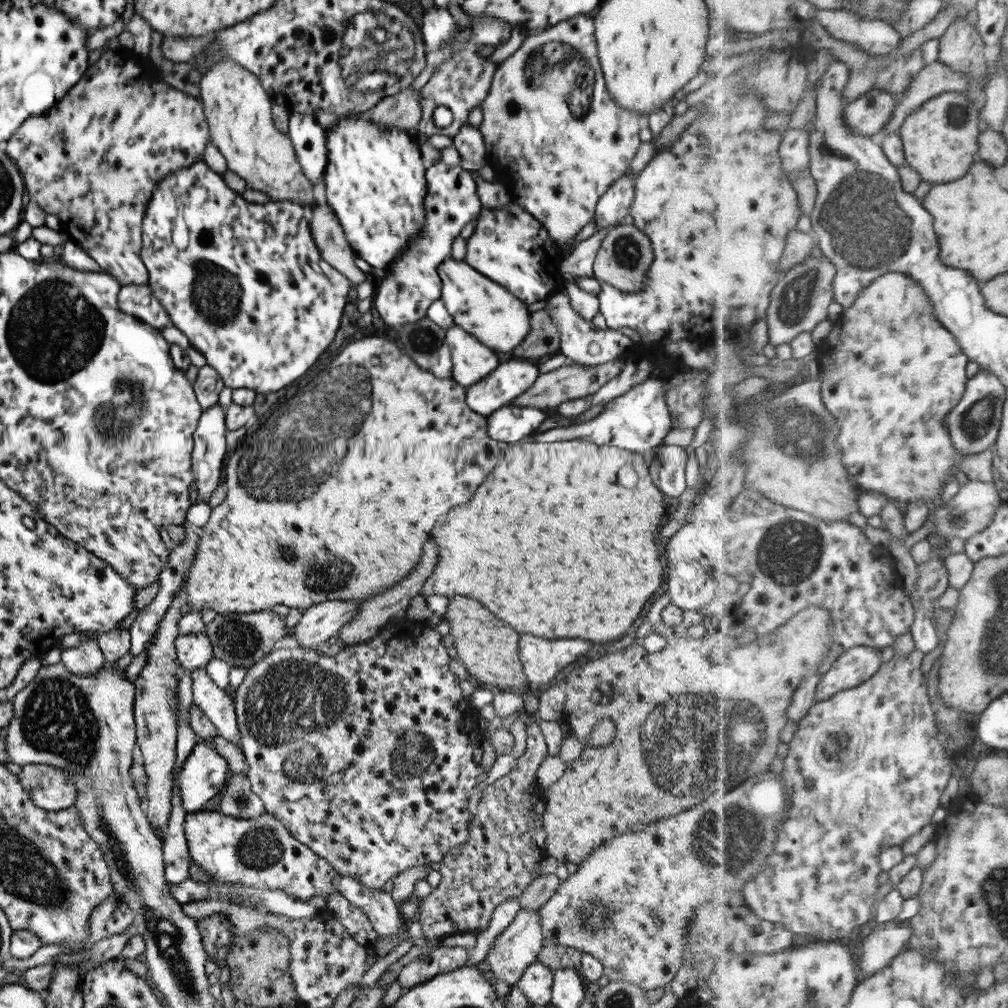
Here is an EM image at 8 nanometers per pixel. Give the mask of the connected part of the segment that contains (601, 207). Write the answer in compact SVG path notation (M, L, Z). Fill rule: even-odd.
M625 172L598 198L593 215L595 233L600 229L615 227L628 214L634 195L633 181Z

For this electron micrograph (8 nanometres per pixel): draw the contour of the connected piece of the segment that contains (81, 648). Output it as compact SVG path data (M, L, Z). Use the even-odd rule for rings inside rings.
M95 640L80 642L75 648L61 649L59 665L65 667L75 676L95 674L106 661Z

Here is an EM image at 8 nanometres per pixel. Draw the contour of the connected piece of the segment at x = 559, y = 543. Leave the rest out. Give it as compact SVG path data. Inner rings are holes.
M585 438L543 443L521 440L507 444L501 455L501 462L497 461L497 466L489 472L485 482L473 492L473 496L465 504L449 510L449 514L443 516L433 526L431 538L437 544L437 561L435 561L433 573L426 578L418 595L424 598L433 594L473 598L481 602L490 614L495 614L497 619L513 626L513 630L521 634L533 634L537 638L547 638L547 640L583 638L583 640L593 640L593 642L619 638L621 634L627 632L627 628L639 616L639 612L643 610L643 604L663 590L663 578L661 578L663 570L659 564L659 552L653 542L655 532L657 532L657 522L661 522L661 516L663 516L663 502L661 502L663 498L653 476L649 474L647 462L641 453L617 449L609 445L596 445ZM625 470L629 470L629 478L619 476L619 474L625 474Z

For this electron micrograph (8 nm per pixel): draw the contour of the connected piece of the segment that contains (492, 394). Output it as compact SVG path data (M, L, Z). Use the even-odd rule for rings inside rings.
M520 358L499 363L481 381L469 385L465 390L465 404L477 414L487 417L494 410L509 405L539 376L537 365Z

